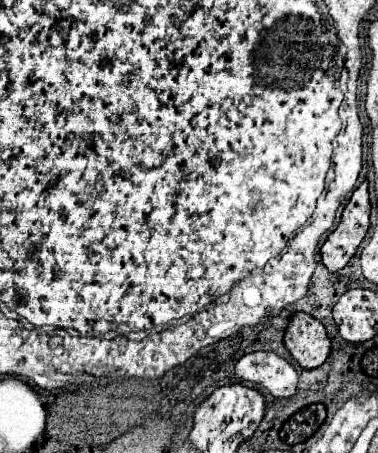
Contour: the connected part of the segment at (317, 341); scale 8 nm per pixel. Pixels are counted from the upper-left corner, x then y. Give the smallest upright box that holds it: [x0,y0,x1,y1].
[283,313,331,369]

